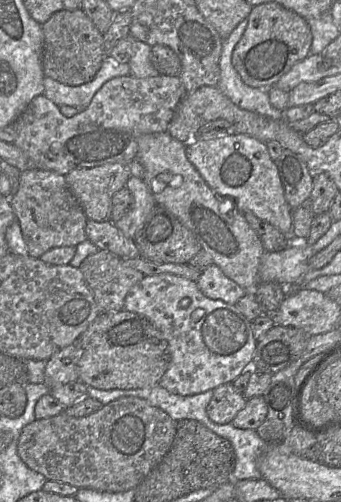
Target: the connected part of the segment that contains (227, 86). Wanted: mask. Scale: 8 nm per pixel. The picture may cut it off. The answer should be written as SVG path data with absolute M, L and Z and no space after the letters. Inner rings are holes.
M243 19L222 41L219 59L220 80L219 90L241 109L274 119L284 120L284 112L275 109L269 101L270 88L254 88L244 83L239 73L232 65L232 52L242 37L248 19Z

